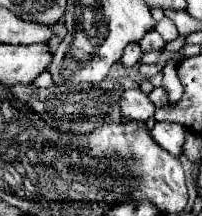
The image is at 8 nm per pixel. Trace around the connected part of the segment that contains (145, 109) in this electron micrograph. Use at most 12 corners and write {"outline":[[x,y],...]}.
{"outline":[[126,90],[120,98],[126,120],[146,122],[156,106],[142,90]]}

